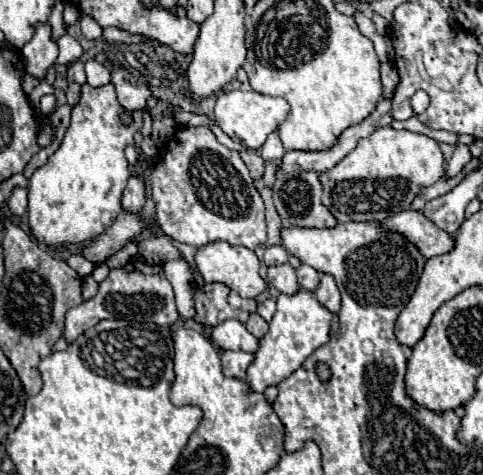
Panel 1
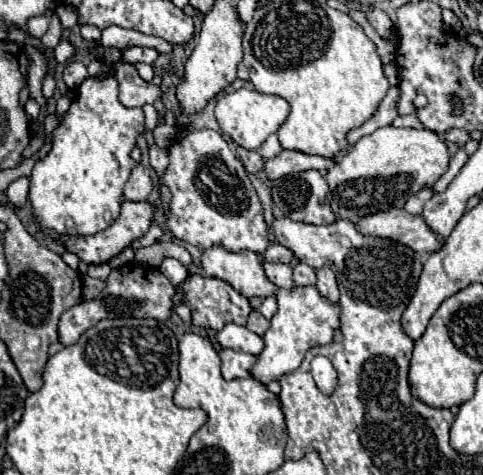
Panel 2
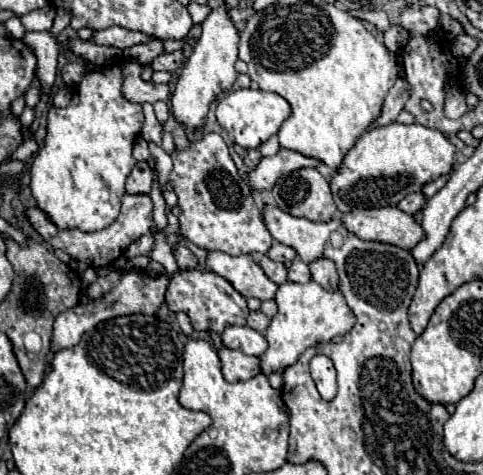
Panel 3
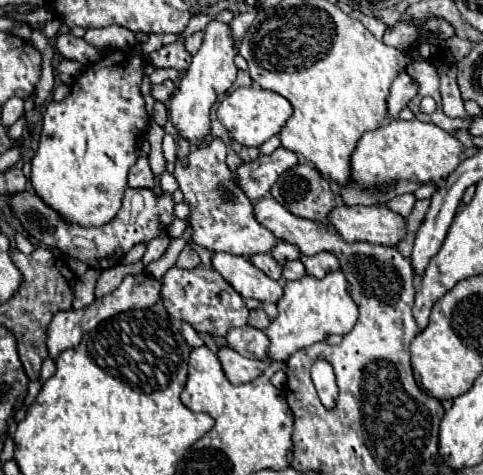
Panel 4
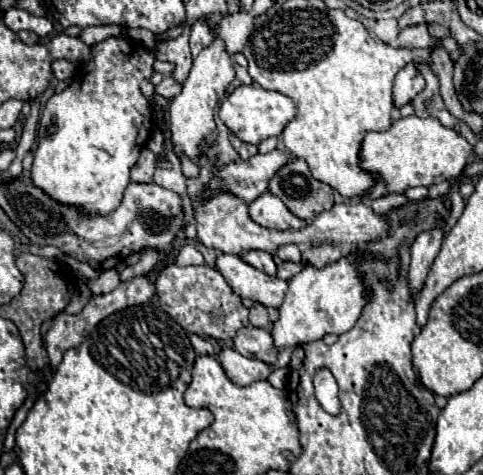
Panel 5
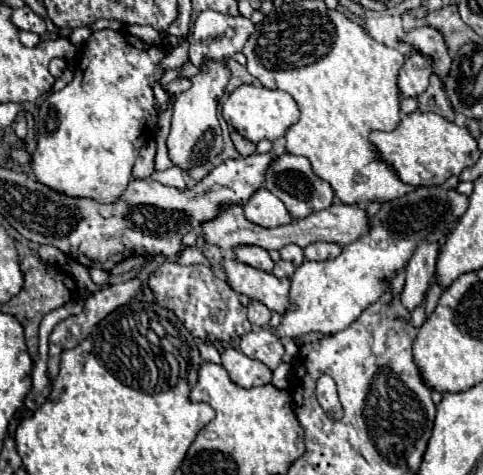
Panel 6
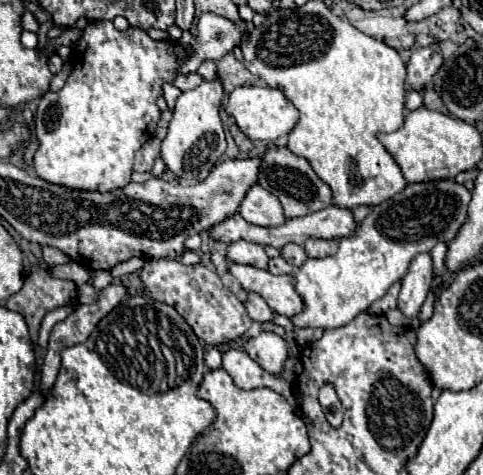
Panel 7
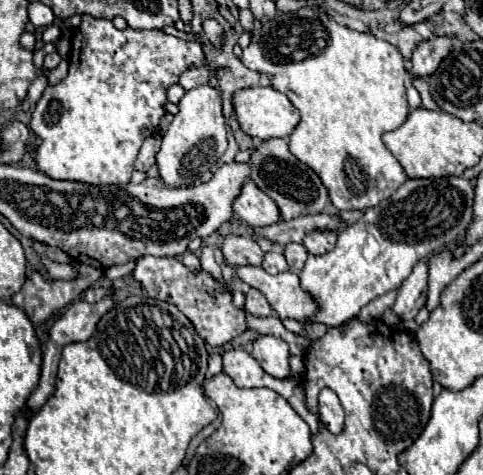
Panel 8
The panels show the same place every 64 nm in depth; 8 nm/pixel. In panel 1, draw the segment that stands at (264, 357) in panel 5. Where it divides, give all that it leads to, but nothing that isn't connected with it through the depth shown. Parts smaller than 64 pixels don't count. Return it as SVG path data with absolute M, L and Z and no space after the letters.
M226 320L212 328L212 342L220 350L242 350L242 352L256 352L258 340L244 328L238 320Z

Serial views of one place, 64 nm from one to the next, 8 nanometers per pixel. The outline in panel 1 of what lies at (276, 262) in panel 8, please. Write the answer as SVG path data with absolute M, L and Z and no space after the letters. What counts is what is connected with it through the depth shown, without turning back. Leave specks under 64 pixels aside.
M302 264L302 266L296 270L296 276L298 276L298 284L300 284L302 290L314 292L314 290L320 286L320 272L316 272L312 266Z

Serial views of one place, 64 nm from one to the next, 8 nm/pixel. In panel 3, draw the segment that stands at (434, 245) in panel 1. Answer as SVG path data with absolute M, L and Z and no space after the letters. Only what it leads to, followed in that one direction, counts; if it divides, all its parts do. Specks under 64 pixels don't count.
M376 208L376 210L352 210L342 218L344 226L362 240L378 240L412 250L420 244L426 234L422 224L414 216L402 212L400 208Z

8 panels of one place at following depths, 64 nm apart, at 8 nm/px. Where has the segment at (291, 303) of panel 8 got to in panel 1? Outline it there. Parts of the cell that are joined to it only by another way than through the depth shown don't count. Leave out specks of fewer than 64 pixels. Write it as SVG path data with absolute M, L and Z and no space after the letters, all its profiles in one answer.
M208 242L206 246L198 248L194 262L196 262L196 270L204 282L226 284L232 292L240 294L242 298L256 298L266 288L266 282L258 274L260 260L256 258L256 254L252 250L248 250L244 246L230 246L226 242Z

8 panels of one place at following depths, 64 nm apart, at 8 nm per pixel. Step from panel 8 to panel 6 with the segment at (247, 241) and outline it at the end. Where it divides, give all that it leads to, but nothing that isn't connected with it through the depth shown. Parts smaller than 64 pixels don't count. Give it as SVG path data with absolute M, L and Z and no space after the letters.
M240 246L240 248L234 248L234 258L248 264L248 266L254 266L258 270L264 270L264 272L272 272L274 270L274 262L270 258L270 254L264 250L264 248L258 248L258 246Z

